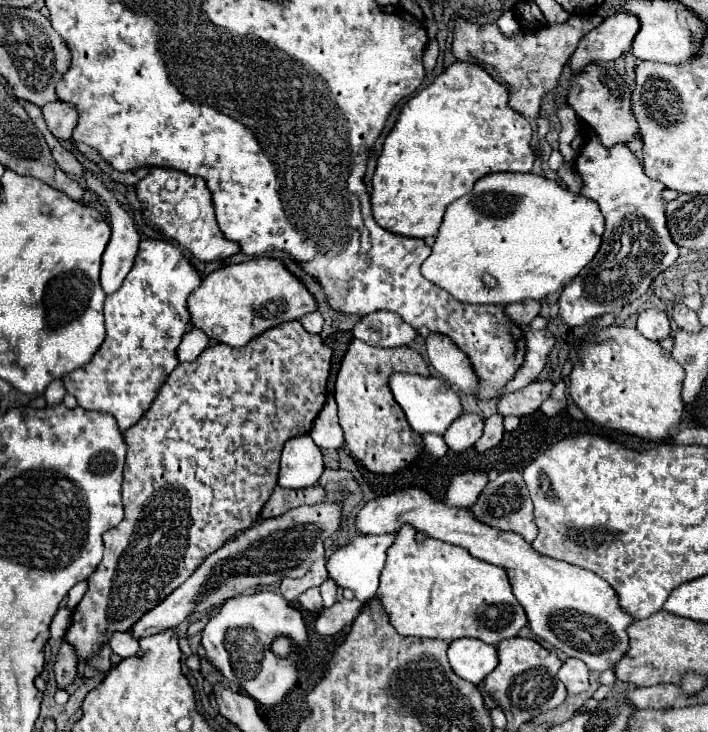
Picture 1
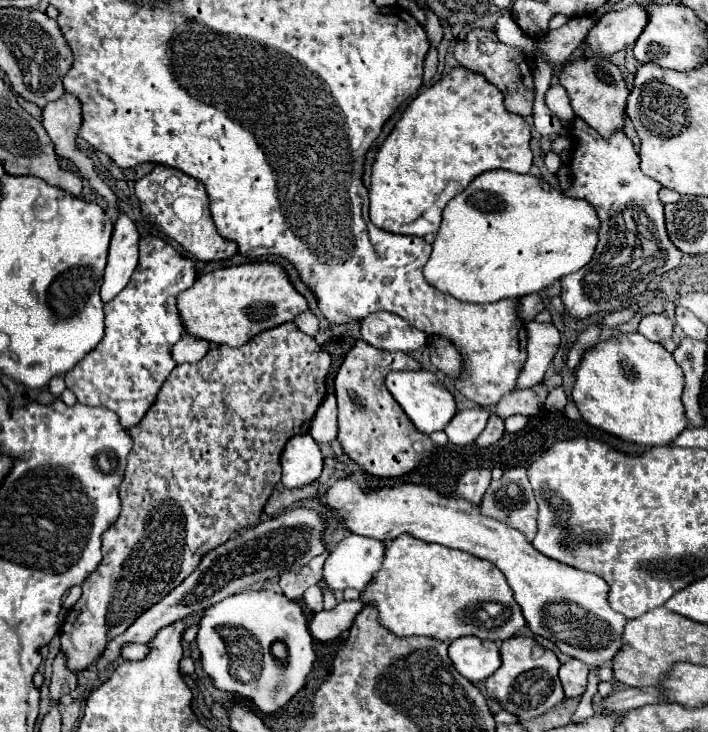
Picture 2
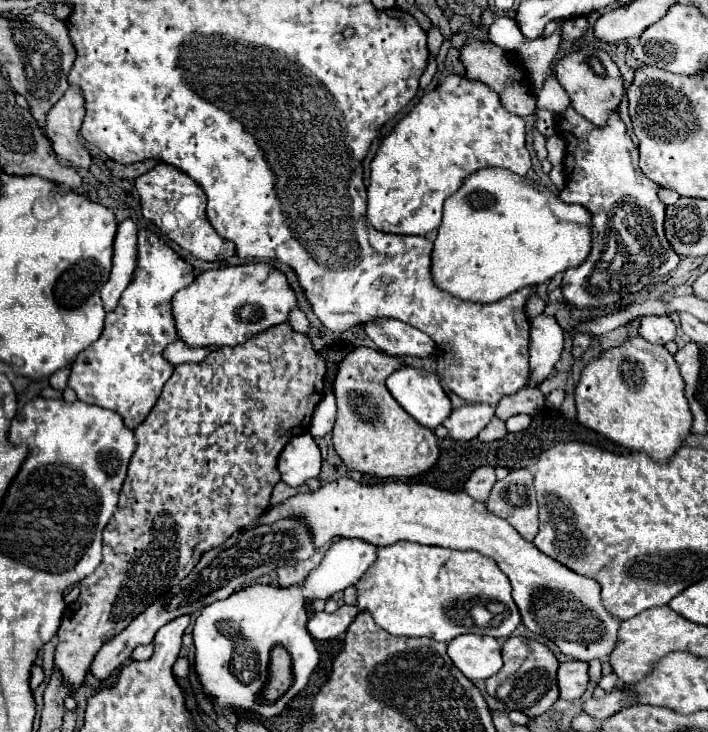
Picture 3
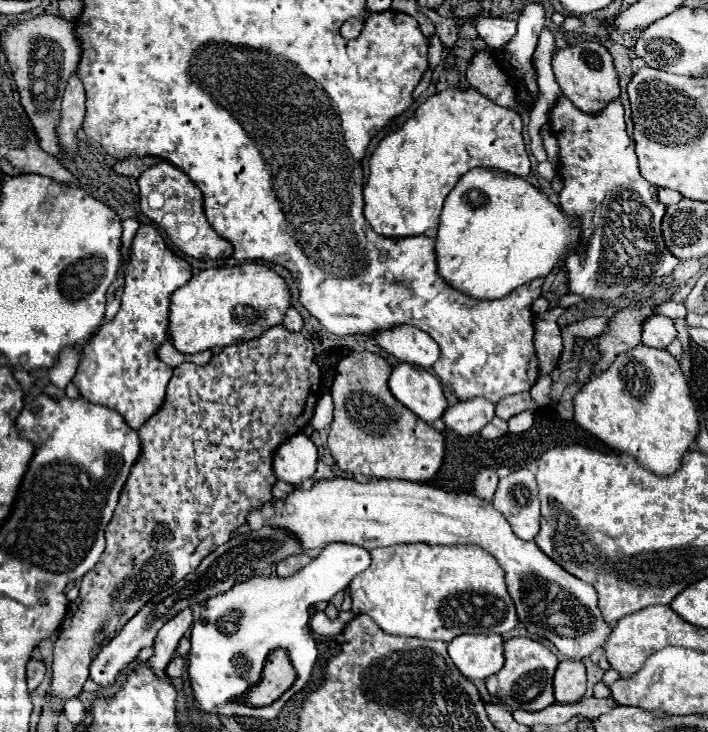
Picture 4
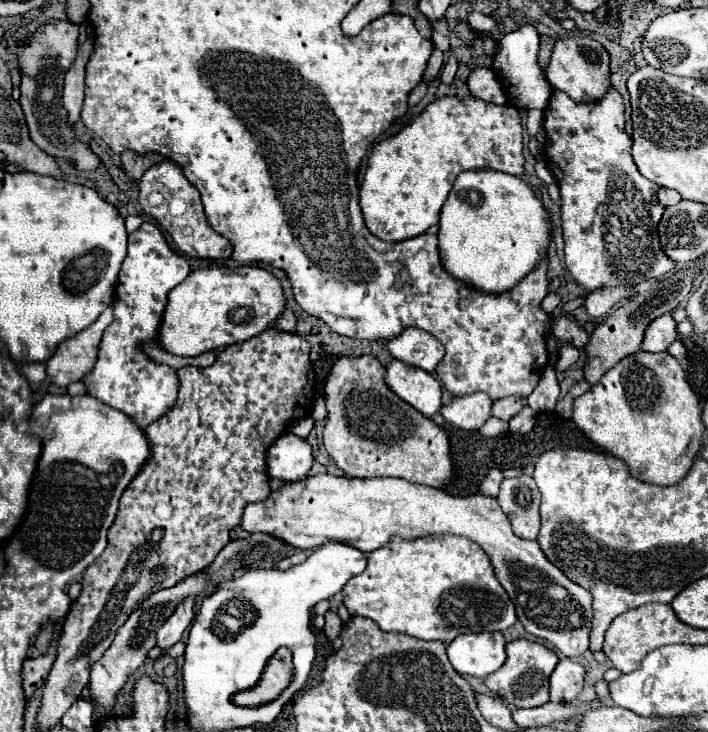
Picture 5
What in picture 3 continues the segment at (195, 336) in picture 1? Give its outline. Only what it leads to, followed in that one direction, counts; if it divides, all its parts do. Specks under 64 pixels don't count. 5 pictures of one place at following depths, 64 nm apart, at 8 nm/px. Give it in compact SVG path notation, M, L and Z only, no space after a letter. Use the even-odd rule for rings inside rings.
M182 340L172 342L172 344L164 350L164 358L166 358L170 364L174 364L174 366L184 364L184 362L202 362L208 354L210 354L210 348L206 348L206 346L188 348L188 344L184 344Z

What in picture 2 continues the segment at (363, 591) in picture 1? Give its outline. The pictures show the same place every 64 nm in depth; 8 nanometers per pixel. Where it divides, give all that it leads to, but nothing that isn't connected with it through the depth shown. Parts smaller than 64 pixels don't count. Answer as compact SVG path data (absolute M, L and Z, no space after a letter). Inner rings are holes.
M348 536L344 538L326 558L324 562L324 580L322 580L322 588L328 586L330 590L346 590L346 588L354 588L360 594L364 594L364 590L368 588L368 584L374 580L376 572L382 568L382 560L384 560L384 548L386 544L382 540L372 540L366 536Z

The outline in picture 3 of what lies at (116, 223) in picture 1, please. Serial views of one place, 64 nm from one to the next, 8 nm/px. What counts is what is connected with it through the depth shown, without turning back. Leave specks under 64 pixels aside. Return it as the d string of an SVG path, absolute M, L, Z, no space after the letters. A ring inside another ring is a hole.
M70 86L70 90L66 90L66 94L50 108L46 116L45 133L58 158L68 160L82 170L90 170L92 158L78 140L82 120L84 98L76 86ZM124 220L118 224L116 240L114 240L114 256L112 256L112 272L104 288L100 290L102 302L106 310L114 310L116 300L130 284L130 278L136 270L138 242L136 242L136 224L132 220Z

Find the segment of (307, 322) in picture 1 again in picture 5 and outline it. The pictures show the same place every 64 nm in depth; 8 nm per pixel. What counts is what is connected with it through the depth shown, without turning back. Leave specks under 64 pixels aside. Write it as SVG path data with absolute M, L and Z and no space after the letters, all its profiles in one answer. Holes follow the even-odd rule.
M286 308L276 322L276 328L284 330L284 332L294 332L296 330L296 314L290 308Z

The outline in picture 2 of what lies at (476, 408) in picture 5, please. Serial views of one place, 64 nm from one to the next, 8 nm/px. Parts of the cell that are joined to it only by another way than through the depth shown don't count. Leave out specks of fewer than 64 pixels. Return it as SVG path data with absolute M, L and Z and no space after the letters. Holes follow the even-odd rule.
M460 410L450 420L450 424L444 428L444 432L446 432L448 440L456 446L472 444L484 430L488 416L490 414L486 410Z

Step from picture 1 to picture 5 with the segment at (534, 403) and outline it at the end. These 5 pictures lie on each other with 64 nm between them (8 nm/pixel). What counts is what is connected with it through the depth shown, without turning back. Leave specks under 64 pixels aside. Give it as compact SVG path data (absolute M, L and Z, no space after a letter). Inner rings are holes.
M522 396L500 398L500 400L496 400L494 406L492 406L492 416L500 418L500 420L510 420L510 418L516 416L524 406L526 406L526 398L522 398Z

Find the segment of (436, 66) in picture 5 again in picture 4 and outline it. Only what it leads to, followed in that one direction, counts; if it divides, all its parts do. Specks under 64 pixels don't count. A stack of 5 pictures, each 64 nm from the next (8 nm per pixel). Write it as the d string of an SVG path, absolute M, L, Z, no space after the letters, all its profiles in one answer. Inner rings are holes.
M434 34L434 36L430 36L430 52L428 52L430 68L434 68L434 66L440 62L440 54L442 54L442 42L440 42L440 38Z

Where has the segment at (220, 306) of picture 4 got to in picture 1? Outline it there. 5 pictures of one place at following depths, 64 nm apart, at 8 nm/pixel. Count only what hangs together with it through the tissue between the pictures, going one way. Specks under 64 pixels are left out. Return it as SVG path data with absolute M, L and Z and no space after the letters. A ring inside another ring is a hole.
M252 258L242 264L230 264L226 268L220 268L206 276L196 292L188 298L188 310L192 314L192 324L200 330L204 330L210 338L224 342L228 346L244 346L260 332L266 332L268 328L274 328L288 320L300 320L300 316L306 316L310 312L318 310L318 304L310 290L302 284L300 278L296 278L280 260L276 258Z

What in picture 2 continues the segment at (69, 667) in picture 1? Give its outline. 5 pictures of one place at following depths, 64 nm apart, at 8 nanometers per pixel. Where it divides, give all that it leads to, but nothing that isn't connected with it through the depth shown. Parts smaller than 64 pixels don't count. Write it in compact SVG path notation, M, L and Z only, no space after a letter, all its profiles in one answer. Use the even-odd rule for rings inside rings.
M60 652L52 662L54 674L50 684L50 700L58 704L58 698L62 694L70 694L76 688L76 674L68 672L68 664L64 664L64 652Z

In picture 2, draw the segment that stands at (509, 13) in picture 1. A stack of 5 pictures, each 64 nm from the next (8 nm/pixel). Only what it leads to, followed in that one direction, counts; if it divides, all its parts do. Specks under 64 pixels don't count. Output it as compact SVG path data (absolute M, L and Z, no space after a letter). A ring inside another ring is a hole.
M510 14L500 16L498 22L496 22L496 28L494 28L494 30L496 30L496 36L498 36L500 42L504 42L504 44L512 44L512 46L516 46L516 48L528 52L530 58L536 56L536 54L534 54L536 48L534 48L532 38L526 36L526 34L520 30L520 26L516 24L516 20L514 20Z

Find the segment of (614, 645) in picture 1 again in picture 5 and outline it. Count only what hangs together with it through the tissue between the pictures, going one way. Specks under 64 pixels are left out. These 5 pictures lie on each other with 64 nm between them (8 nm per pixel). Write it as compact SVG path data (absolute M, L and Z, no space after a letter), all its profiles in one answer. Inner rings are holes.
M316 474L286 484L264 502L244 508L242 528L266 532L300 550L316 550L326 542L342 542L362 552L386 546L394 536L416 540L428 536L462 536L476 542L492 560L498 582L516 606L516 616L526 632L552 642L568 658L578 658L590 648L592 594L560 572L540 550L538 542L516 538L496 498L472 494L452 496L444 490L412 484L400 478L338 478Z

